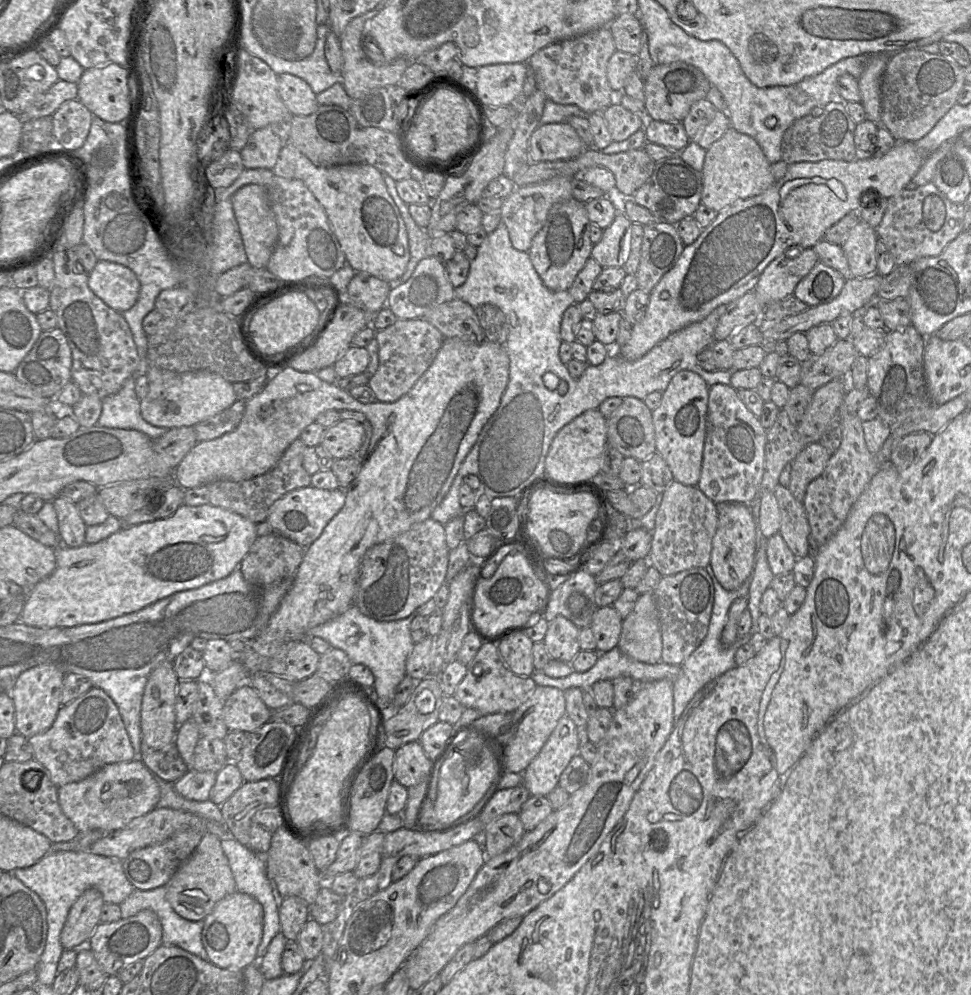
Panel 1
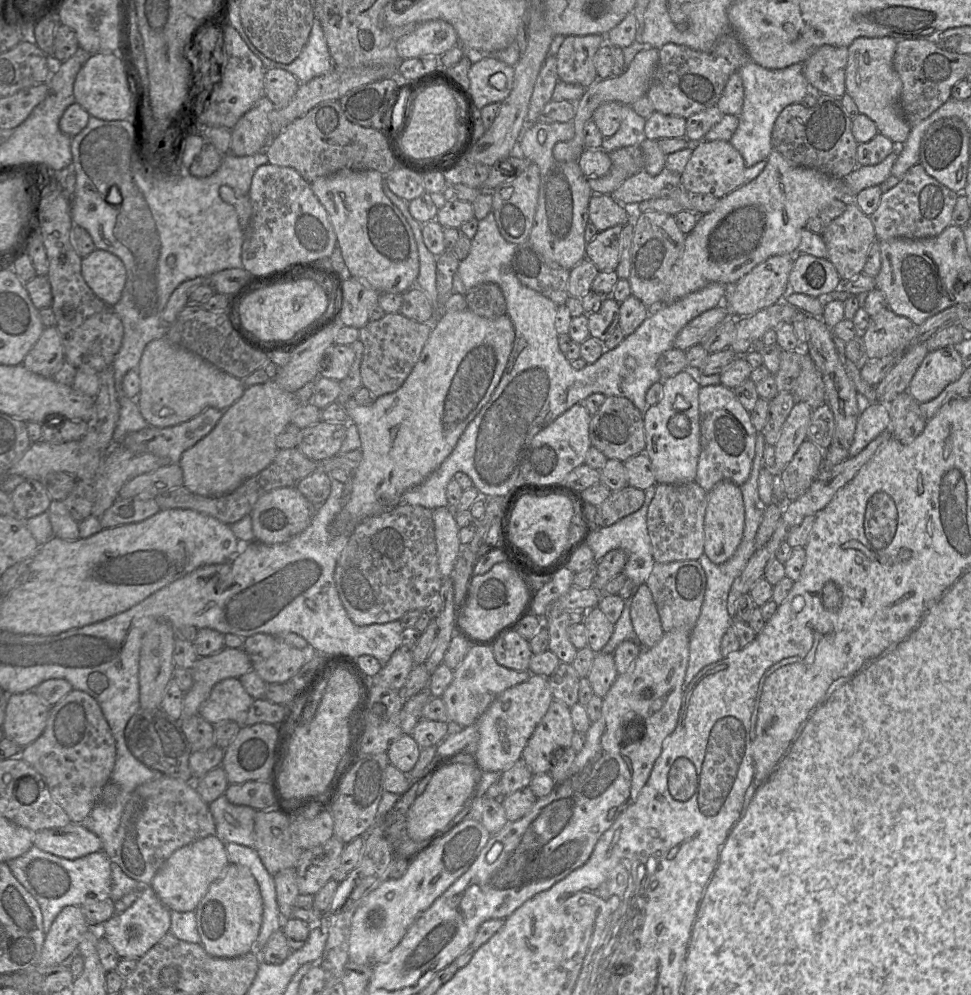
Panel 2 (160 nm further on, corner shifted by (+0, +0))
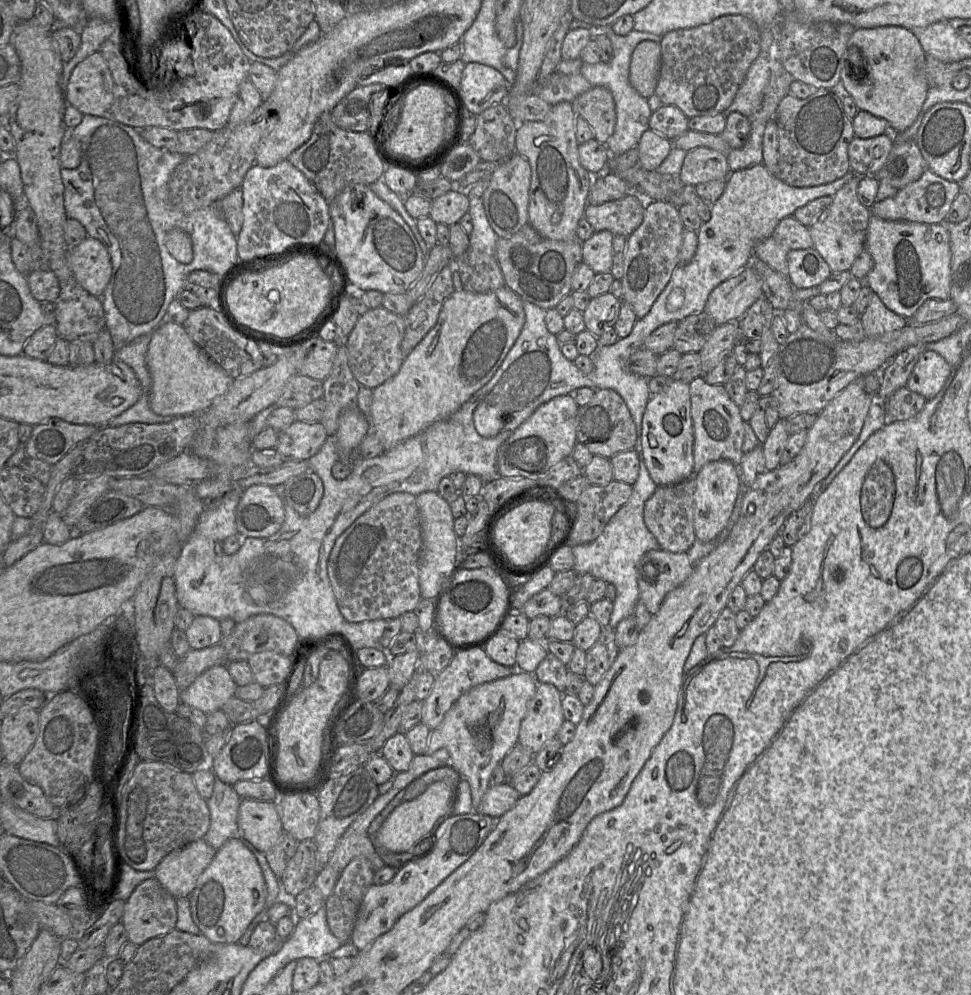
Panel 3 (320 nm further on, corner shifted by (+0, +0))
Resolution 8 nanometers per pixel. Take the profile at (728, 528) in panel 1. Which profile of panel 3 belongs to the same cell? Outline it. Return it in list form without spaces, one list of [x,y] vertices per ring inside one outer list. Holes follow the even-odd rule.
[[[716,460],[705,464],[693,476],[694,493],[694,533],[702,542],[717,539],[730,526],[730,519],[739,496],[742,494],[742,484],[739,478],[739,468],[729,460]]]

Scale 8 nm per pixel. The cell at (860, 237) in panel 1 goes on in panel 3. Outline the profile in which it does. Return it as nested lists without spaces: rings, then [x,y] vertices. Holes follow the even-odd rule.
[[[854,176],[833,196],[832,203],[822,216],[807,227],[813,240],[813,248],[829,265],[832,273],[849,271],[855,259],[865,249],[870,209],[863,206],[857,196],[861,176]]]

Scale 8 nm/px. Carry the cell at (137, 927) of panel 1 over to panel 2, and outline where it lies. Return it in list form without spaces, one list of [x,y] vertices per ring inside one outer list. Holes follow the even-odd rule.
[[[147,885],[133,904],[121,913],[115,913],[101,927],[100,934],[113,946],[119,958],[139,959],[158,943],[170,929],[170,910]]]

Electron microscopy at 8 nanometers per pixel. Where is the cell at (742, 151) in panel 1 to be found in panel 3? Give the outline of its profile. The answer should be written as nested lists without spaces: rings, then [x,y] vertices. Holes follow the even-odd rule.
[[[697,147],[686,152],[679,178],[685,186],[696,186],[713,180],[726,181],[730,173],[726,154]]]

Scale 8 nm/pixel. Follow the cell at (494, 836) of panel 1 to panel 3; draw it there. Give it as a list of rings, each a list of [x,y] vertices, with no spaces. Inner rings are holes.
[[[513,670],[505,678],[477,685],[455,701],[441,724],[431,732],[425,754],[432,755],[440,748],[448,750],[448,766],[469,783],[474,810],[490,787],[494,768],[518,744],[520,725],[537,683],[534,674]]]

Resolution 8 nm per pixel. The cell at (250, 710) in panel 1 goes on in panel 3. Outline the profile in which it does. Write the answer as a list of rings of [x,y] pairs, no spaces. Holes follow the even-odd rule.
[[[215,665],[198,676],[188,688],[180,691],[180,700],[208,715],[221,710],[235,696],[236,688],[237,684],[228,672],[227,665]]]

